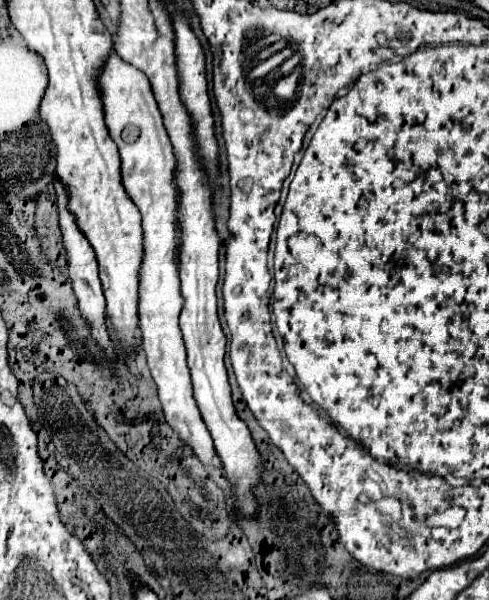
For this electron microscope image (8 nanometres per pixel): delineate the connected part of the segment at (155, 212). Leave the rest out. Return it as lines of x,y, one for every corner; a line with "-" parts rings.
114,51
108,55
106,65
98,75
100,101
104,107
104,121
110,131
112,141
118,145
122,161
122,185
128,197
142,213
144,231
144,259
140,267
140,331
142,331
142,351
146,353
152,379
158,385
158,397
166,415
168,425
186,441
196,457
204,465
222,467
208,429
200,419
200,411
192,397
192,379
186,365
186,349
182,341
182,331
178,327
178,315
184,305
180,295
180,279
174,263
176,251
176,189
172,185
174,177
174,151
166,127
162,123
162,113
156,105
152,87
142,71
122,61

